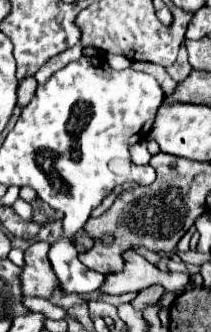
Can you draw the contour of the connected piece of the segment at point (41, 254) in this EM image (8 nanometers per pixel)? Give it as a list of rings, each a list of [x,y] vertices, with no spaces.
[[[34,242],[24,252],[24,268],[20,272],[22,294],[26,296],[50,296],[58,288],[58,278],[52,272],[48,260],[48,242]]]

